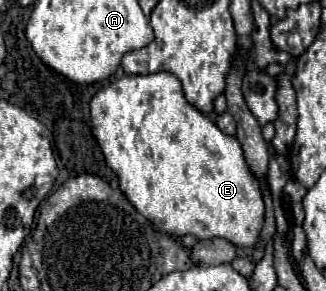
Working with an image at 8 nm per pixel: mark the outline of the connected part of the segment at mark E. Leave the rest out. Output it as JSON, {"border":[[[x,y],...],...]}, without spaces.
{"border":[[[156,72],[114,80],[90,100],[90,120],[92,134],[104,152],[106,164],[116,172],[120,190],[156,230],[170,236],[194,234],[200,240],[220,236],[236,246],[256,244],[264,224],[264,200],[258,180],[250,174],[238,140],[220,132],[206,114],[186,102],[182,84],[174,74]]]}

